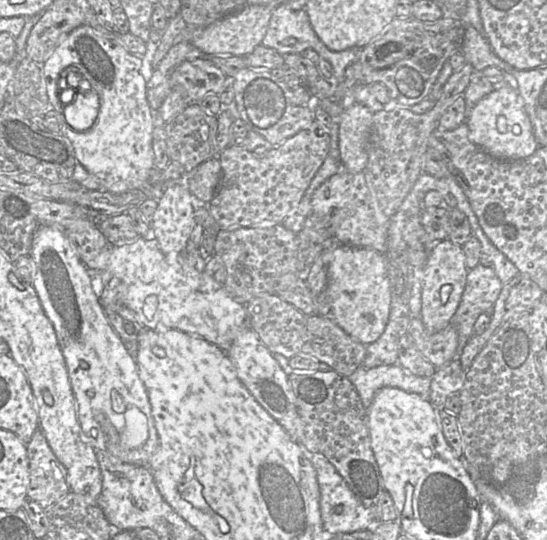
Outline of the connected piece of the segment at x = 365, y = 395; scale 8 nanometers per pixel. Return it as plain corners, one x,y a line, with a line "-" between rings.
378,365
373,368
358,367
349,377
367,409
375,394
385,387
397,387
417,393
429,401
431,377
419,377
407,372
400,365

